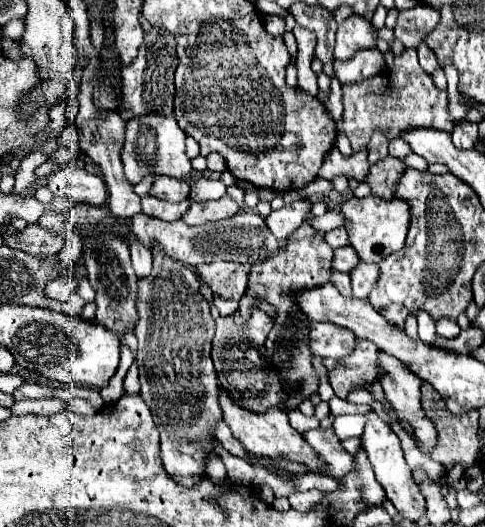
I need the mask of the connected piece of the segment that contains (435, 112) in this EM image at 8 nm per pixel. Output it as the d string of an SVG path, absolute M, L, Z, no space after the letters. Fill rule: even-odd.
M405 49L403 55L395 57L393 69L367 81L343 85L343 115L337 121L337 133L349 139L353 151L363 151L375 127L379 127L389 141L401 137L409 129L453 131L455 123L449 115L447 91L437 89L431 75L421 69L415 49Z

